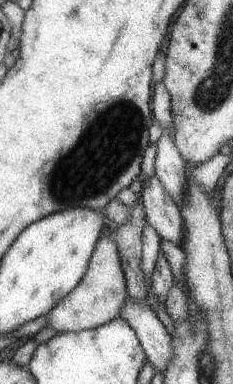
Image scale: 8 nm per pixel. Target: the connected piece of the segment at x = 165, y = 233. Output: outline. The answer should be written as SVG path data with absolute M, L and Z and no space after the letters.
M157 174L150 176L146 183L142 182L141 192L146 220L156 228L161 238L180 246L183 226L180 206L168 195Z

